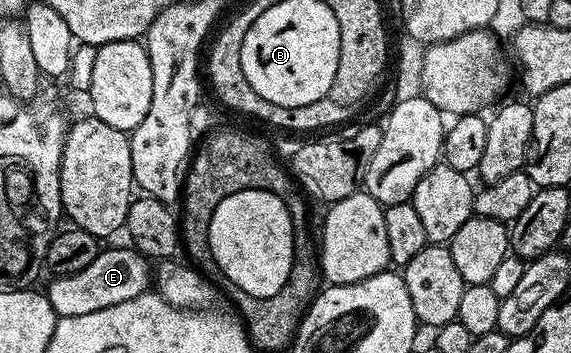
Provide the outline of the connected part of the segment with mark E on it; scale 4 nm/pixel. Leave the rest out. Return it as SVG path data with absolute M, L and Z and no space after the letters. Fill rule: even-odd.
M126 247L99 250L96 261L80 269L80 273L51 278L50 288L45 288L44 294L55 313L60 317L80 317L84 313L96 313L96 309L108 309L108 305L120 305L122 301L132 301L134 297L147 294L152 287L151 264L145 255Z

